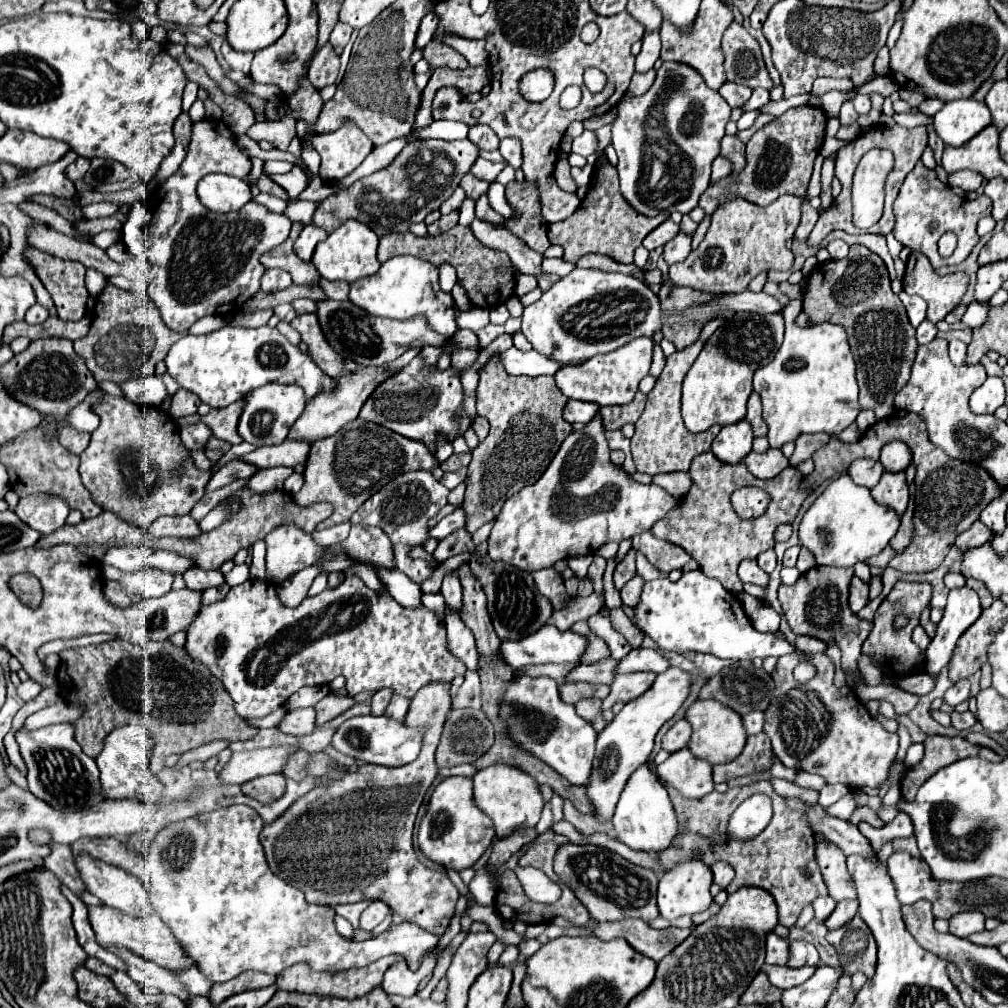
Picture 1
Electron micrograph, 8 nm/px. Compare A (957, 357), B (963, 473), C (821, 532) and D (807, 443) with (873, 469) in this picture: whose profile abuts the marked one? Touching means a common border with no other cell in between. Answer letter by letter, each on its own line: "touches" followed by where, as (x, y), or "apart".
A: apart
B: touches (859, 458)
C: touches (855, 482)
D: apart

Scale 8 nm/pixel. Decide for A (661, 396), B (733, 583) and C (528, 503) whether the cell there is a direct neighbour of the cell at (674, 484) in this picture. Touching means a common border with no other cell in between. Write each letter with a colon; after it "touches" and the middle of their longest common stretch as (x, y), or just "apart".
A: touches (670, 472)
B: touches (690, 487)
C: touches (665, 490)

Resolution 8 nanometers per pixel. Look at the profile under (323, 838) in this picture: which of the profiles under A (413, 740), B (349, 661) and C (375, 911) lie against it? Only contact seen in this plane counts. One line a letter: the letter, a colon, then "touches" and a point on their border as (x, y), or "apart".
A: touches (407, 762)
B: touches (429, 684)
C: touches (383, 901)

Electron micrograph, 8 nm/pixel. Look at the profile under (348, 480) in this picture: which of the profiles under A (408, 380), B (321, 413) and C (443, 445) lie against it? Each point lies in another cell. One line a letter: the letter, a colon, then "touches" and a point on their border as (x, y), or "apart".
A: touches (397, 432)
B: touches (335, 432)
C: touches (436, 458)

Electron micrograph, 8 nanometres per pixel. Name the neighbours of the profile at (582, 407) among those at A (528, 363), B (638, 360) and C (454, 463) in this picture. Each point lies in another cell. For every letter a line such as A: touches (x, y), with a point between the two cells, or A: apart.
A: apart
B: touches (585, 400)
C: apart

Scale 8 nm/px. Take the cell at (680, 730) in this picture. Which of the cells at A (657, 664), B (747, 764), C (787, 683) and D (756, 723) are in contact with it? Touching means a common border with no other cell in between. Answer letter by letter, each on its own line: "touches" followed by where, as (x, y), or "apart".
A: apart
B: apart
C: apart
D: apart

